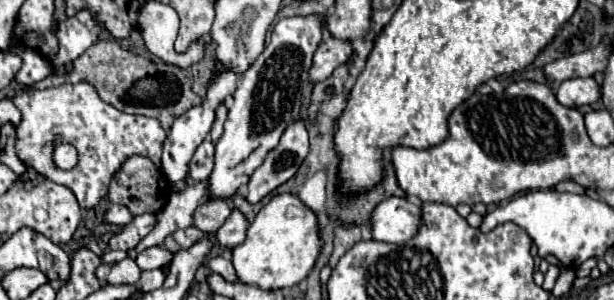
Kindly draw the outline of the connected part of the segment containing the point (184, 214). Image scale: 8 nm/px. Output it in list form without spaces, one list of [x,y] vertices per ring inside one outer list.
[[[202,181],[198,185],[188,185],[188,189],[184,193],[172,193],[166,207],[158,213],[158,223],[156,223],[154,231],[150,231],[148,237],[144,241],[140,241],[140,245],[136,249],[128,251],[128,257],[134,259],[140,251],[154,247],[154,245],[162,245],[164,237],[168,237],[170,233],[190,227],[198,203],[204,203],[204,199],[206,199],[206,191],[208,191],[206,181]]]

